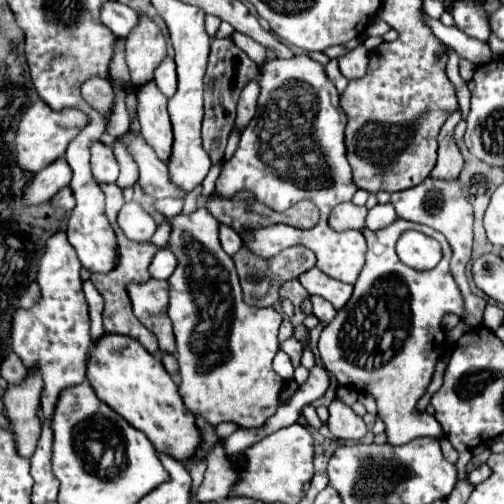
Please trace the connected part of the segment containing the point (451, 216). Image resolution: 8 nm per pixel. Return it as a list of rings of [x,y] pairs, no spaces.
[[[426,178],[426,182],[418,184],[414,190],[394,192],[390,202],[396,208],[398,218],[418,222],[418,224],[426,224],[426,226],[430,226],[430,228],[434,228],[434,230],[438,230],[438,232],[442,232],[446,236],[446,240],[450,242],[450,248],[452,248],[452,266],[450,266],[450,270],[452,270],[452,276],[454,276],[454,280],[456,280],[456,284],[460,288],[462,300],[464,300],[462,322],[468,324],[470,328],[480,326],[482,324],[482,314],[484,314],[484,308],[486,308],[486,300],[478,298],[478,296],[474,296],[470,292],[468,280],[464,276],[464,268],[466,268],[466,262],[470,260],[470,252],[472,252],[472,220],[474,218],[472,218],[472,206],[462,196],[458,180],[454,180],[454,182],[438,182],[438,180]]]

